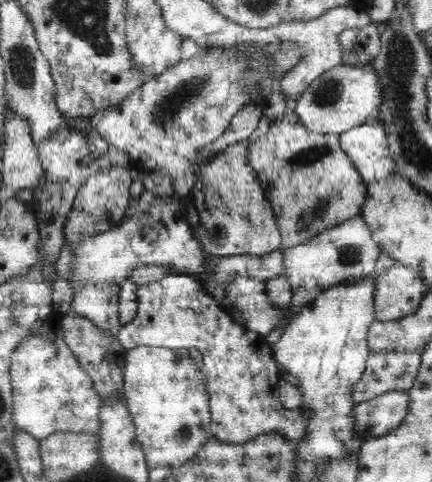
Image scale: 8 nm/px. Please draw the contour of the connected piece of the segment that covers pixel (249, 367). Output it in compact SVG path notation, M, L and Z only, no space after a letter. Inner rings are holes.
M177 274L162 277L162 280L138 285L136 290L136 318L128 324L121 325L117 337L125 352L139 346L155 346L168 349L195 348L201 353L204 371L206 373L206 391L211 412L211 430L213 436L222 443L242 444L249 442L263 433L280 433L290 441L299 442L308 434L310 423L304 412L294 410L288 413L287 408L279 399L279 378L277 360L271 349L271 343L257 332L242 328L232 319L230 313L222 308L221 304L208 295L204 285L193 275Z

